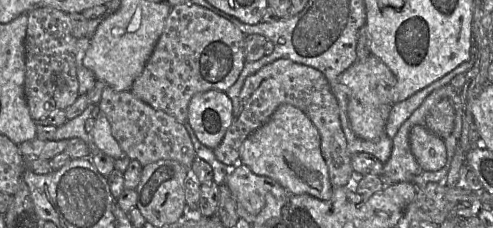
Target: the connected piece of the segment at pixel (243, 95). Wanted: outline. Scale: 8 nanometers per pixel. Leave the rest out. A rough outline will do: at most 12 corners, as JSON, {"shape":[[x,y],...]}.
{"shape":[[279,58],[248,76],[216,158],[240,162],[245,139],[282,104],[317,127],[333,187],[353,172],[325,75]]}

